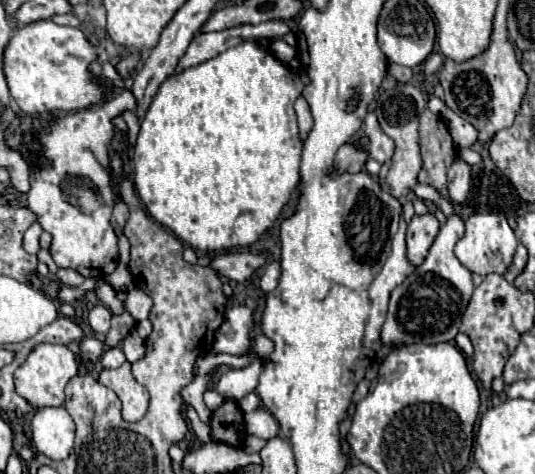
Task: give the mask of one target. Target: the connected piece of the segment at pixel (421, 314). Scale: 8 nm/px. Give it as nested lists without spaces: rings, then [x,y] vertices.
[[[416,184],[414,194],[420,200],[436,202],[436,206],[446,214],[448,222],[440,228],[426,260],[390,294],[390,308],[388,308],[388,316],[382,326],[382,334],[380,334],[384,352],[390,352],[398,344],[408,346],[408,344],[418,344],[418,342],[424,342],[424,344],[452,342],[458,334],[462,314],[474,292],[472,272],[468,268],[464,268],[458,262],[458,258],[454,256],[454,246],[464,236],[462,218],[454,214],[450,200],[436,194],[436,190],[432,190],[432,186]]]

